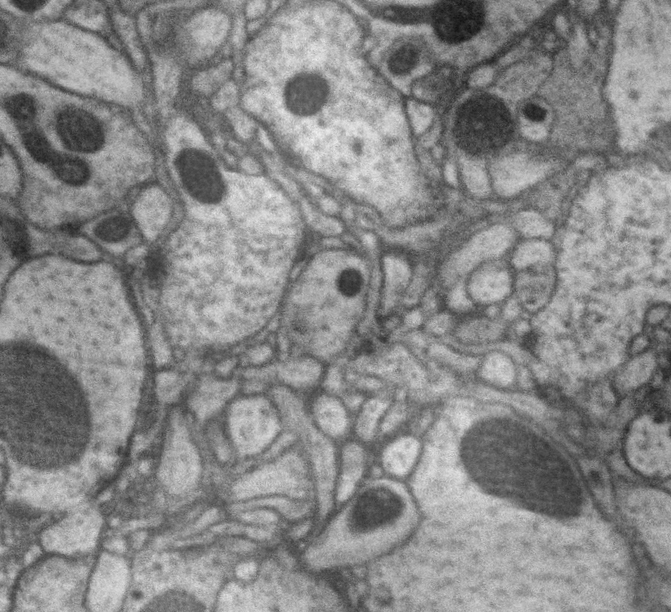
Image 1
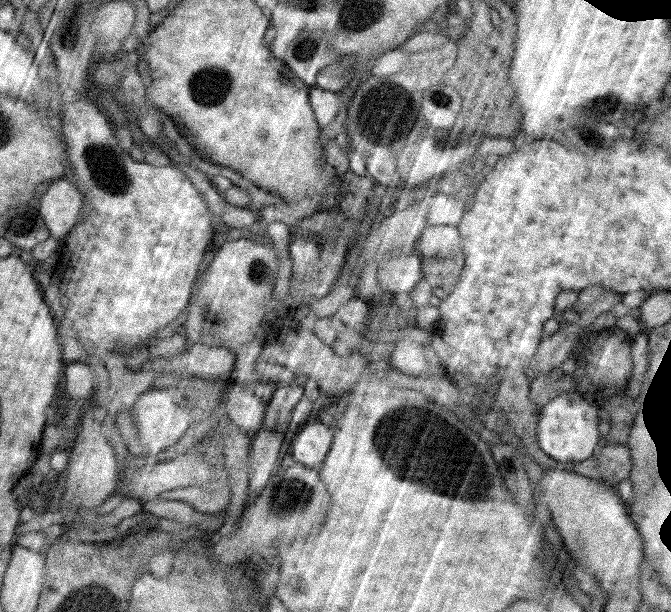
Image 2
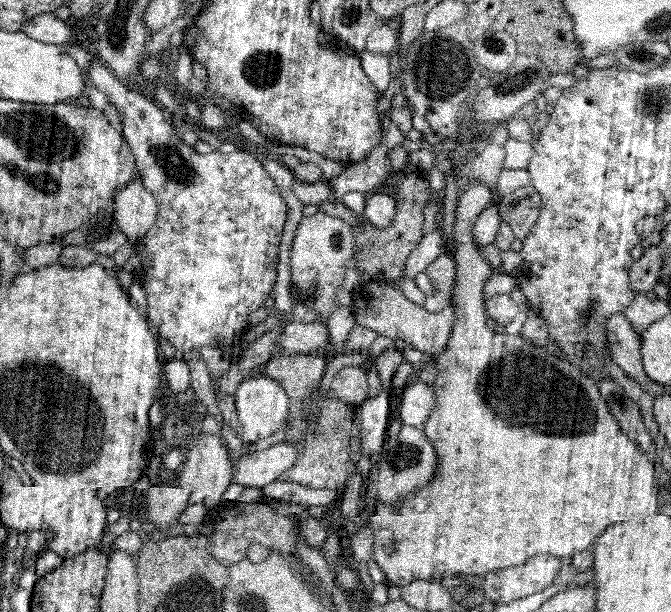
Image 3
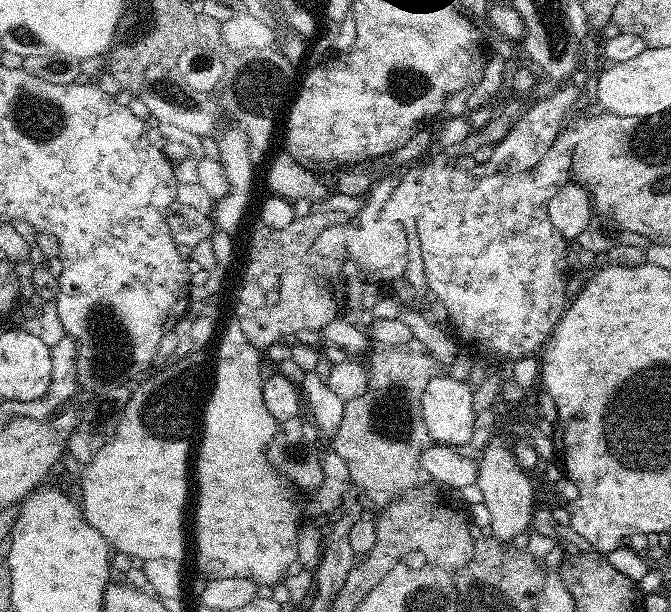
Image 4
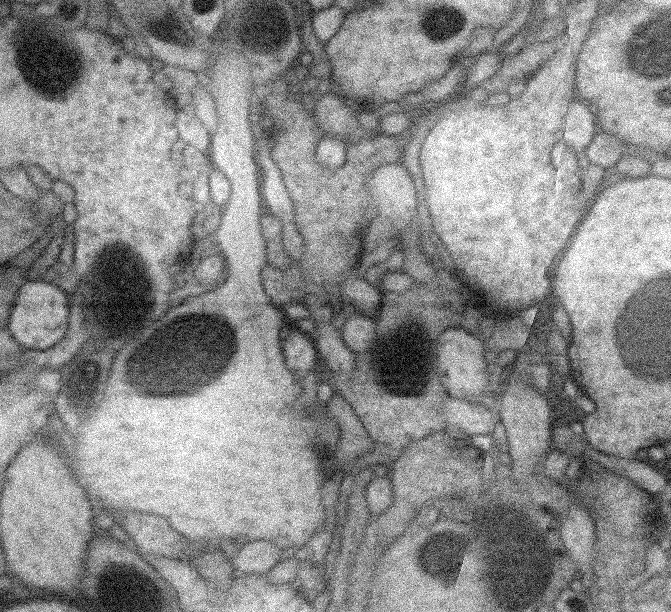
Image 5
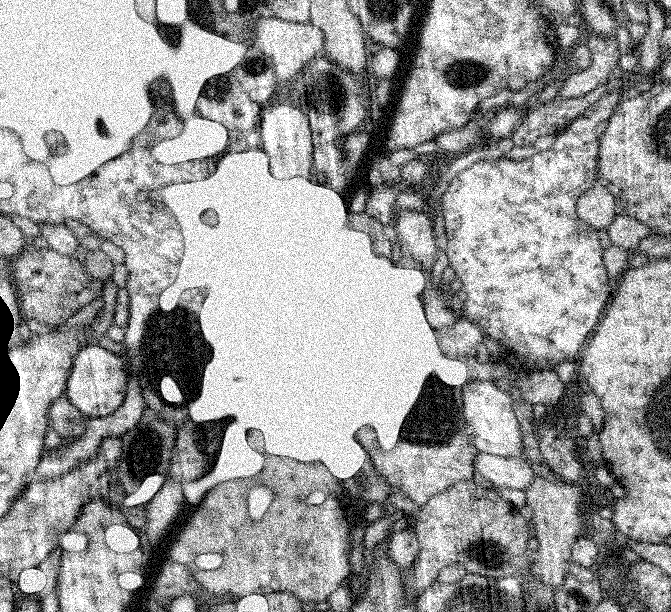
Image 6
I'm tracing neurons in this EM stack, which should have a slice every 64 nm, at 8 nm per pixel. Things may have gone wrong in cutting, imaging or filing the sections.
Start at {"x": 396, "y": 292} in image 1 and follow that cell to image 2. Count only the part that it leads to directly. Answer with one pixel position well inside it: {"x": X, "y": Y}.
{"x": 304, "y": 253}

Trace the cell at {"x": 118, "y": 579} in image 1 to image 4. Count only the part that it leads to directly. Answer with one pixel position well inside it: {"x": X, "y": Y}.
{"x": 557, "y": 608}

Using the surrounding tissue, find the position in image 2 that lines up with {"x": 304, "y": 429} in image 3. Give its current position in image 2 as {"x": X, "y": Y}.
{"x": 196, "y": 450}

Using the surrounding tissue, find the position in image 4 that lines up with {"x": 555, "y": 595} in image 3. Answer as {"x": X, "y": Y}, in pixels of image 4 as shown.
{"x": 151, "y": 601}

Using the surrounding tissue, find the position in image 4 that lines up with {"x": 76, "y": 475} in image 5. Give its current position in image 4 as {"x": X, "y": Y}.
{"x": 90, "y": 515}

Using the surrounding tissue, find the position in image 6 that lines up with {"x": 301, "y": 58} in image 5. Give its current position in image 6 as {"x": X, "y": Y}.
{"x": 363, "y": 126}

